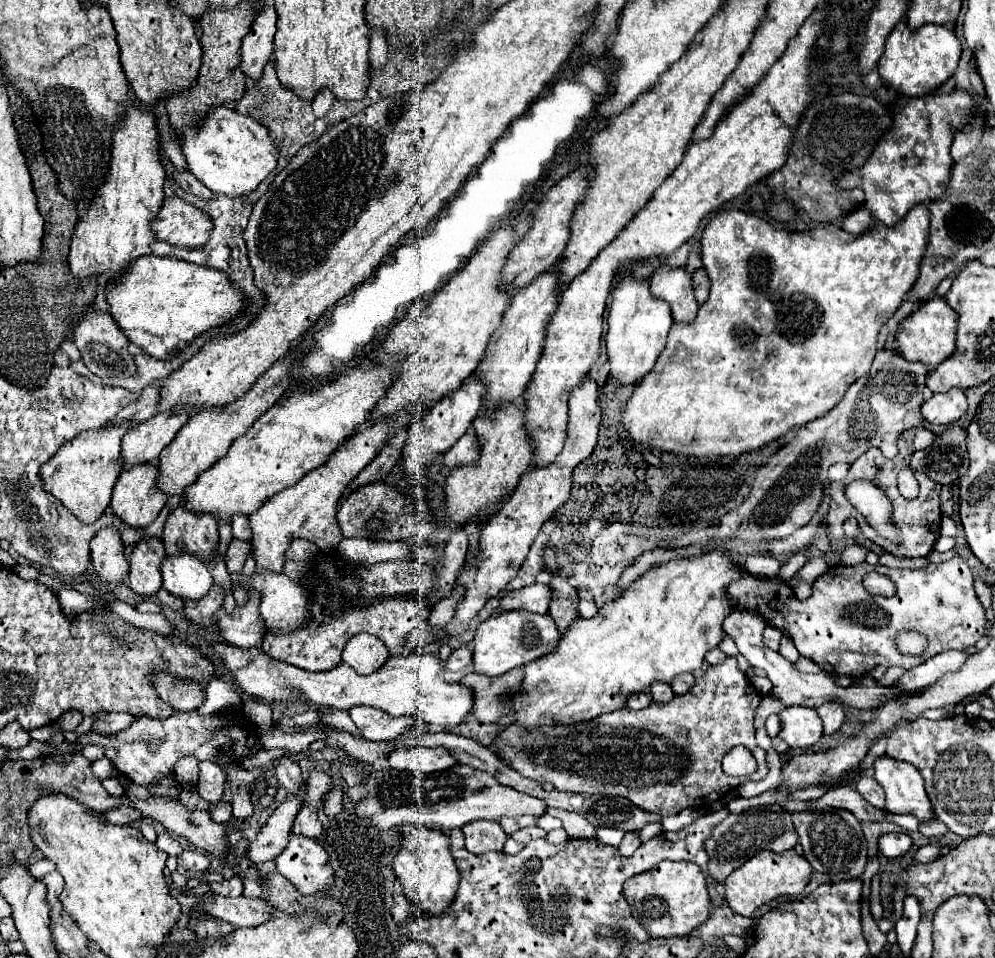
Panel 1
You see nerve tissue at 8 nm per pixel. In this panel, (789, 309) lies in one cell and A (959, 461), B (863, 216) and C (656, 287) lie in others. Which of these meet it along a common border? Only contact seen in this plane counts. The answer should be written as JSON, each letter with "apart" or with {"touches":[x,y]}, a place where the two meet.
{"A":"apart","B":{"touches":[852,233]},"C":{"touches":[690,321]}}

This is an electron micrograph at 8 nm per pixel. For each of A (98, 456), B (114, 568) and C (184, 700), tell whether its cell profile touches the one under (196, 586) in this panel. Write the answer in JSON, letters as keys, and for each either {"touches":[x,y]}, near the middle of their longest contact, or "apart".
{"A":"apart","B":"apart","C":"apart"}

